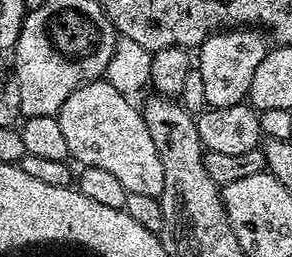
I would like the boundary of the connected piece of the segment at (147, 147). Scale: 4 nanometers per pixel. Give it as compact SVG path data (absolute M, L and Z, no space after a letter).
M103 78L89 80L73 90L57 117L69 146L67 155L76 160L76 165L114 174L128 193L159 196L165 186L165 170L161 170L161 158L157 158L157 146L149 138L142 111L131 104L134 103Z

